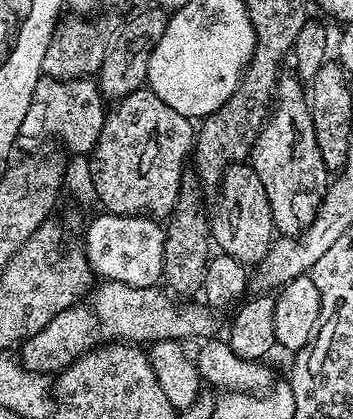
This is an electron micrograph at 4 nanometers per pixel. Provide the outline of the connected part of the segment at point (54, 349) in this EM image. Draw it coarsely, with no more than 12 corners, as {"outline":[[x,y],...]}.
{"outline":[[104,281],[20,342],[58,375],[105,343],[217,336],[217,314],[160,287]]}

